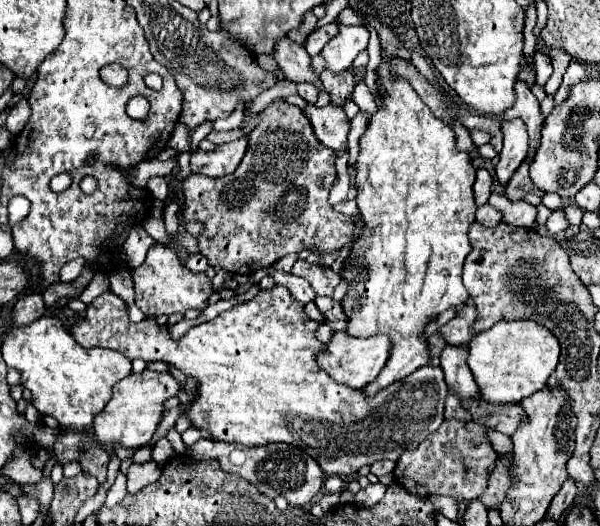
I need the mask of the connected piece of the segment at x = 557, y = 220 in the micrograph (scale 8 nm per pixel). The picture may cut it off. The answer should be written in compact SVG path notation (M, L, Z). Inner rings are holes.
M562 209L552 211L552 215L550 215L548 221L546 221L546 229L548 229L550 233L560 233L560 231L564 231L568 225L570 225L570 223L568 223L566 213L564 213Z

